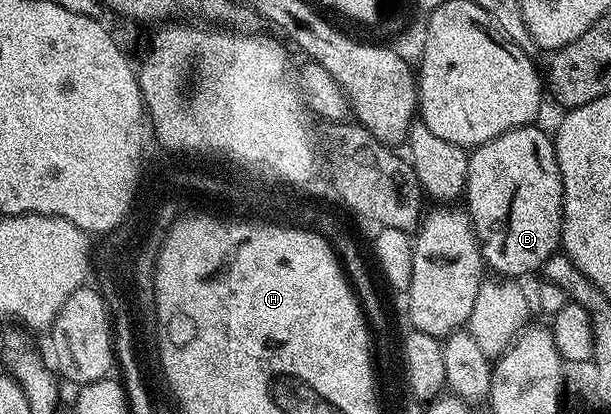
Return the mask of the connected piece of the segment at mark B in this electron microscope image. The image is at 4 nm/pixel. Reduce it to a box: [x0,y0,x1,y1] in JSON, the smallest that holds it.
[466,126,564,277]

